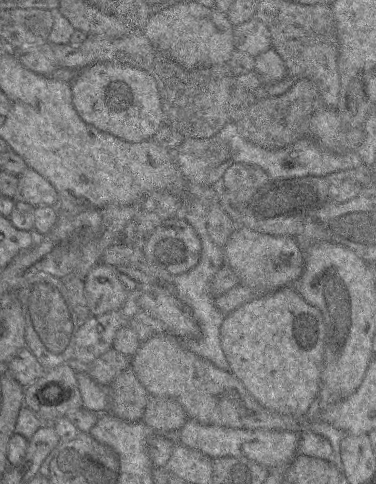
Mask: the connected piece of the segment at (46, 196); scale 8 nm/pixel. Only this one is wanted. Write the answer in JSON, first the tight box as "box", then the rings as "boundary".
{"box":[17,168,58,208],"boundary":[[[27,168],[18,176],[17,199],[31,205],[48,205],[57,208],[58,193],[52,184],[42,175]]]}

